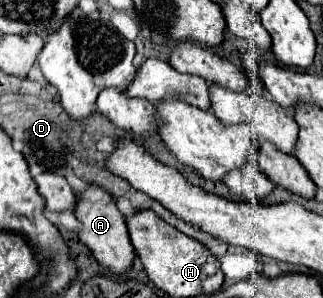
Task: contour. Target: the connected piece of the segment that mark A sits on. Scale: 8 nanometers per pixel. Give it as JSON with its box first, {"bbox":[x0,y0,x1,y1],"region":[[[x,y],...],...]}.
{"bbox":[74,184,134,272],"region":[[[90,184],[86,190],[82,190],[78,194],[78,202],[74,206],[74,216],[80,222],[78,236],[92,250],[94,258],[102,266],[106,266],[114,272],[128,272],[132,266],[132,260],[134,260],[134,248],[130,244],[126,220],[124,220],[122,212],[116,208],[114,196],[110,196],[104,188]]]}

